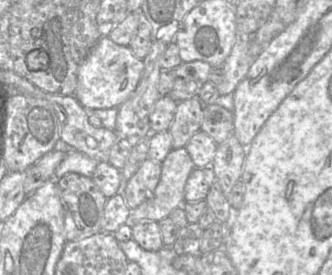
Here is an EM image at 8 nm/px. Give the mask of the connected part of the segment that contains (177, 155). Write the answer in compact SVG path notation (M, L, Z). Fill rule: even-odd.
M185 147L172 149L161 164L161 177L154 195L131 209L128 223L156 221L169 217L176 208L183 207L184 189L195 165Z

